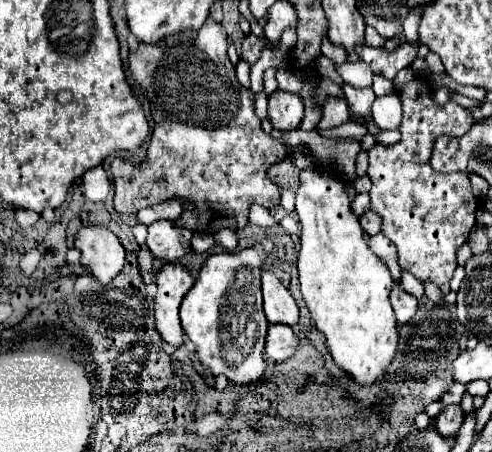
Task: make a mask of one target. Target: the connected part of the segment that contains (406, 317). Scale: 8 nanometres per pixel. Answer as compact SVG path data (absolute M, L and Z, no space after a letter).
M393 285L391 289L391 307L395 311L395 317L397 317L397 323L409 323L413 319L413 315L417 313L417 299L407 295L401 285Z

